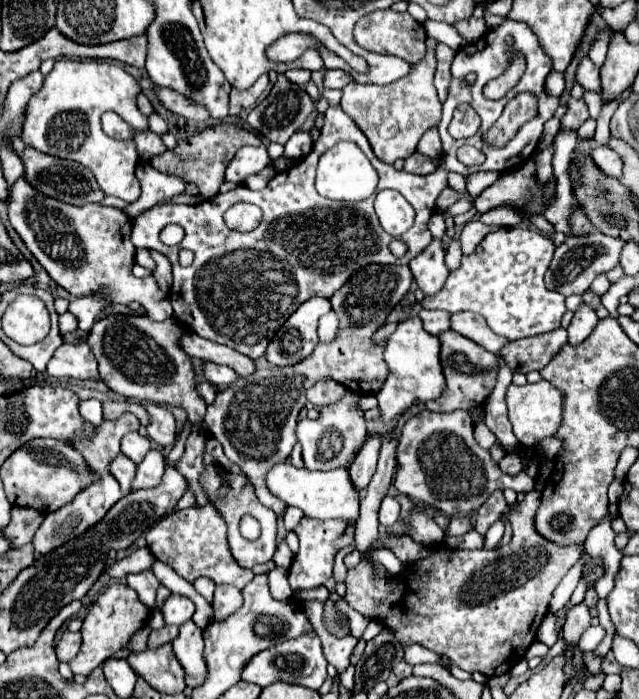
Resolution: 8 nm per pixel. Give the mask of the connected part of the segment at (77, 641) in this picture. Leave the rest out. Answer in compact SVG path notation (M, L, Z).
M66 631L60 641L56 643L56 653L58 653L58 659L62 663L68 663L70 659L74 659L80 651L80 645L82 645L82 635L80 633L70 633Z

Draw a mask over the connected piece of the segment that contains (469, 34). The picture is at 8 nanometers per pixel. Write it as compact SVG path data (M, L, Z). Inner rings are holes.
M466 19L466 21L458 21L456 23L458 33L466 39L468 43L474 43L478 37L482 37L486 33L486 21L484 19Z

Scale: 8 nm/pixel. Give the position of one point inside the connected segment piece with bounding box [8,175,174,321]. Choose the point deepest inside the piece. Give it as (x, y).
(86, 249)

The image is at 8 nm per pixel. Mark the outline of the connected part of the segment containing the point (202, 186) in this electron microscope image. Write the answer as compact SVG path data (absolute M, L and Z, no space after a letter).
M222 123L222 125L214 125L210 129L204 129L202 133L194 135L194 137L180 141L174 151L166 151L164 155L154 157L150 161L150 165L162 173L184 177L186 183L194 183L200 189L200 195L204 199L210 199L218 193L220 185L224 183L224 169L228 167L228 163L232 161L236 151L244 145L260 145L260 143L262 143L260 137L256 137L248 129L232 125L232 123L226 123L226 125Z

